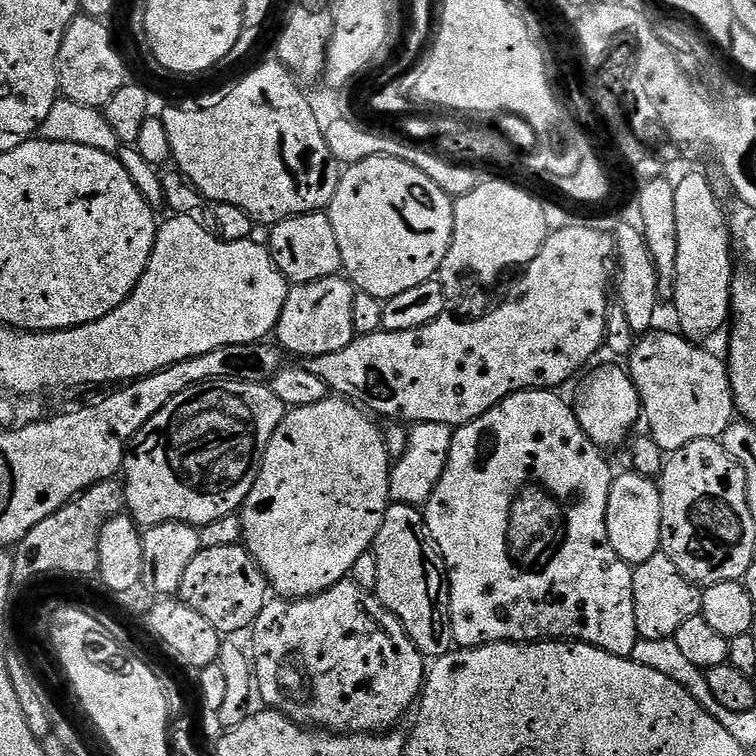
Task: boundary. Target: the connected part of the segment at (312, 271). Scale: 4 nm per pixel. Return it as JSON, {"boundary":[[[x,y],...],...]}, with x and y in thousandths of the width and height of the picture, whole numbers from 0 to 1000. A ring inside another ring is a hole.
{"boundary":[[[427,279],[385,286],[382,291],[364,298],[353,327],[368,357],[386,378],[421,373],[433,365],[443,365],[451,358],[447,315],[442,315],[442,299],[437,299],[437,288]]]}

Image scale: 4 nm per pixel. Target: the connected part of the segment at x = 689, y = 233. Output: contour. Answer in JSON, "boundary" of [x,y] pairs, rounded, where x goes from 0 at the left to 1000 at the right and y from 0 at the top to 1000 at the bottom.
{"boundary":[[[910,228],[901,238],[893,239],[894,250],[892,251],[892,284],[893,295],[897,298],[897,347],[894,348],[894,377],[889,380],[888,401],[894,401],[894,423],[899,427],[898,438],[906,447],[917,452],[937,452],[942,443],[952,433],[964,427],[968,417],[968,368],[971,353],[968,354],[968,302],[963,298],[963,286],[958,282],[958,275],[952,271],[952,265],[947,261],[947,254],[942,250],[942,243],[926,228]]]}

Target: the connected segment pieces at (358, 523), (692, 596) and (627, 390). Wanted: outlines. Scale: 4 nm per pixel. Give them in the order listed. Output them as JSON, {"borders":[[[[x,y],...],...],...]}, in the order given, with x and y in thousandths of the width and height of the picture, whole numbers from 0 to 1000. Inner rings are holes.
{"borders":[[[[460,526],[422,529],[419,534],[377,544],[368,569],[362,569],[362,579],[357,579],[357,585],[352,590],[352,601],[347,606],[341,632],[325,659],[323,671],[315,679],[317,693],[323,697],[321,718],[325,721],[328,731],[337,738],[344,753],[349,755],[349,763],[353,765],[361,784],[376,791],[419,788],[422,783],[430,783],[433,778],[439,778],[456,766],[464,758],[468,743],[474,743],[474,738],[479,738],[479,733],[488,730],[492,721],[497,718],[497,708],[505,696],[505,685],[516,665],[516,632],[521,608],[513,602],[509,573],[505,566],[503,571],[503,566],[496,558],[499,560],[475,533]]],[[[877,728],[868,730],[865,738],[854,738],[854,743],[840,747],[836,754],[836,769],[839,770],[839,823],[845,845],[890,845],[902,823],[926,813],[927,779],[899,758],[897,749],[886,743],[886,738]]],[[[799,481],[778,493],[757,526],[757,536],[771,571],[796,595],[827,586],[849,550],[847,522],[824,483]]]]}

